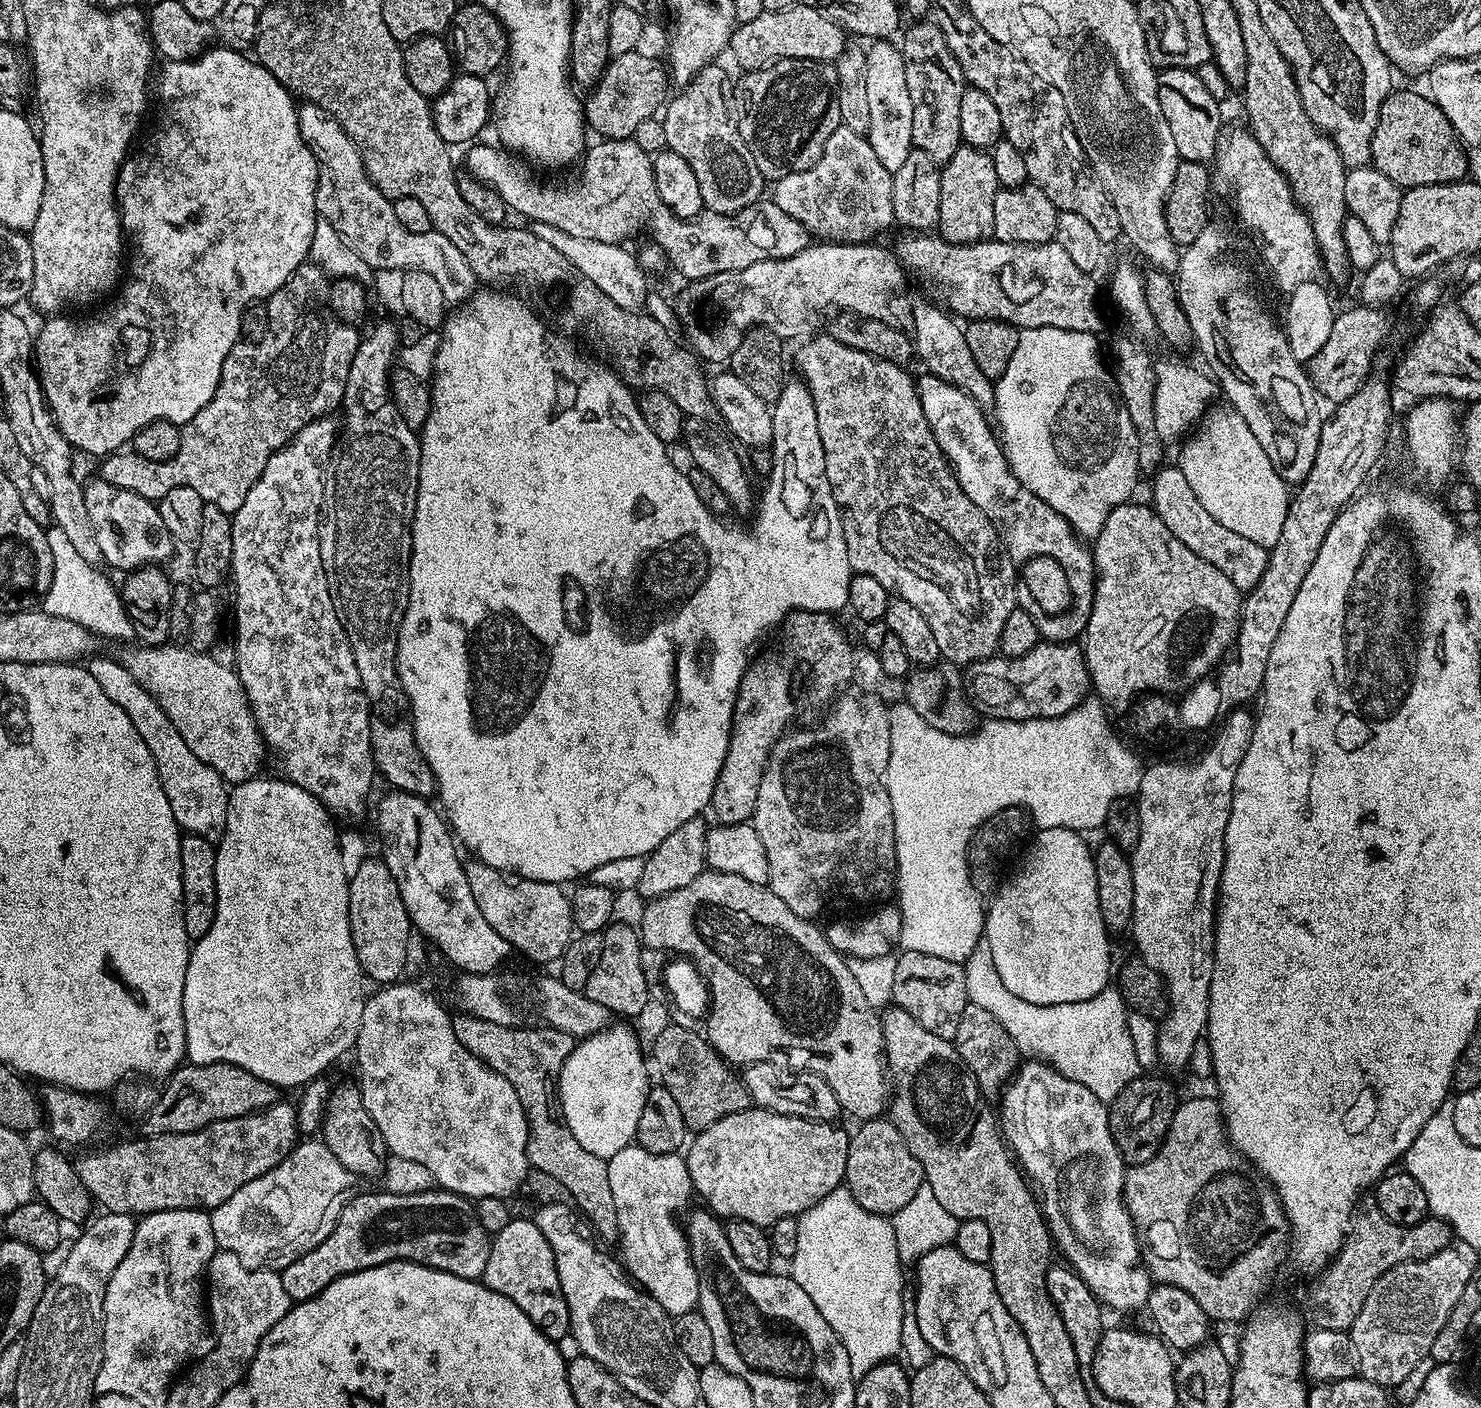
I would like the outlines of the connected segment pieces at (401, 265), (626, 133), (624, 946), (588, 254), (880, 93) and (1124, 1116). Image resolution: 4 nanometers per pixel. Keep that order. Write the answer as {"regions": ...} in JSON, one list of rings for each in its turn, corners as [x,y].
{"regions":[[[[400,224],[400,236],[384,236],[380,240],[356,240],[349,246],[357,252],[376,272],[381,270],[418,270],[428,272],[439,283],[447,305],[460,306],[467,303],[478,290],[480,279],[470,266],[469,259],[446,235],[431,229],[421,235],[406,230]]],[[[640,50],[630,53],[624,53],[613,57],[603,72],[602,78],[589,91],[590,96],[585,97],[584,113],[587,125],[592,127],[600,134],[601,137],[611,140],[627,140],[631,139],[634,133],[646,120],[650,119],[656,112],[663,107],[666,96],[663,96],[664,90],[669,87],[670,80],[667,69],[662,68],[661,64],[654,58],[647,58]]],[[[614,922],[602,934],[602,955],[583,988],[590,1000],[602,1004],[612,1014],[638,1018],[650,1001],[649,989],[642,970],[642,941],[633,926]]],[[[537,221],[533,225],[532,231],[538,234],[544,242],[548,242],[550,246],[554,246],[567,261],[570,261],[584,277],[590,279],[590,282],[593,282],[594,286],[598,287],[598,290],[606,294],[616,305],[632,308],[639,299],[646,299],[650,291],[650,285],[646,282],[646,279],[648,279],[647,273],[640,266],[639,257],[634,252],[631,253],[626,250],[627,247],[625,245],[591,241],[590,238],[571,237],[571,235],[567,234],[565,231],[558,230],[557,227],[550,226],[549,223],[542,223],[540,221]]],[[[887,39],[877,40],[871,46],[873,48],[867,49],[865,58],[867,101],[870,104],[870,122],[866,135],[870,146],[874,146],[874,154],[878,154],[878,162],[882,162],[882,166],[893,173],[913,150],[914,106],[910,102],[904,55],[899,47]]],[[[1142,1074],[1122,1088],[1118,1098],[1112,1100],[1108,1107],[1108,1121],[1111,1136],[1123,1156],[1125,1165],[1140,1165],[1156,1156],[1168,1133],[1173,1114],[1176,1112],[1178,1095],[1173,1086],[1156,1076]]]]}

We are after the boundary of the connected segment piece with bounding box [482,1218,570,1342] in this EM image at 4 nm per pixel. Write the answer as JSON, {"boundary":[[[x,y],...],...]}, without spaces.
{"boundary":[[[513,1218],[503,1230],[495,1232],[482,1282],[490,1290],[510,1298],[510,1302],[551,1340],[560,1342],[563,1336],[569,1335],[570,1310],[562,1292],[562,1282],[558,1280],[554,1250],[550,1250],[550,1242],[546,1242],[546,1234],[538,1230],[535,1219]]]}

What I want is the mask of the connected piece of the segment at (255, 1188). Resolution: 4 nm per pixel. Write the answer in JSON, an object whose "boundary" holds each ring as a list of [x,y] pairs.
{"boundary":[[[304,1138],[293,1148],[292,1153],[278,1166],[274,1166],[266,1174],[246,1182],[226,1202],[222,1202],[216,1208],[211,1209],[212,1225],[214,1226],[214,1238],[219,1251],[235,1254],[238,1262],[247,1268],[271,1268],[279,1270],[290,1266],[302,1254],[314,1250],[334,1230],[342,1210],[348,1205],[354,1195],[352,1189],[354,1177],[320,1138]]]}

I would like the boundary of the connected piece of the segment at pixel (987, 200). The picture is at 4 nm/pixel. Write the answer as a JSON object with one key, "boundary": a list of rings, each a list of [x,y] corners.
{"boundary":[[[962,146],[940,168],[941,198],[938,209],[938,232],[952,244],[977,244],[983,240],[993,239],[994,230],[994,198],[1001,187],[995,174],[995,163],[991,155],[983,148]]]}

